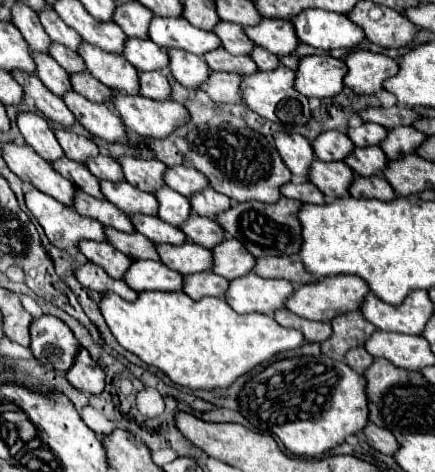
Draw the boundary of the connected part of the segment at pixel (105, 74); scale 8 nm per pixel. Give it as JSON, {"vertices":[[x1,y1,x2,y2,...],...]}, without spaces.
{"vertices":[[82,44,78,54,84,58,88,72,102,84,122,94,138,94,140,88,138,70,134,70,134,66,124,56,108,54,90,44]]}

